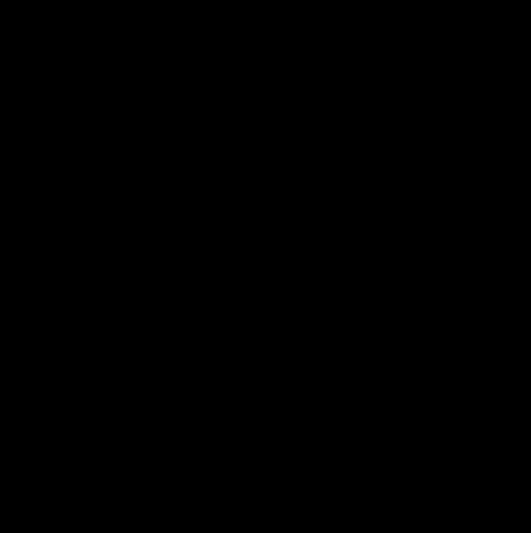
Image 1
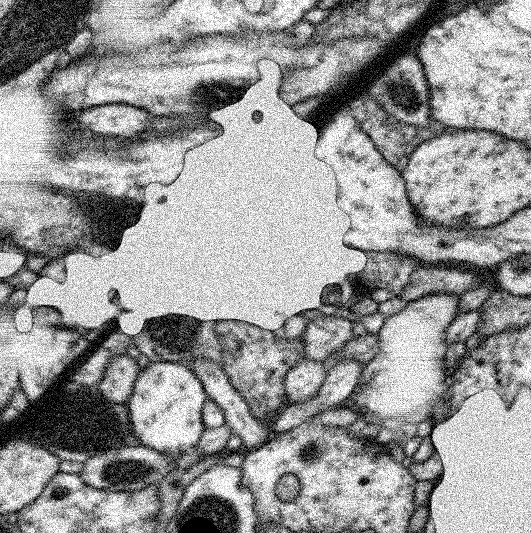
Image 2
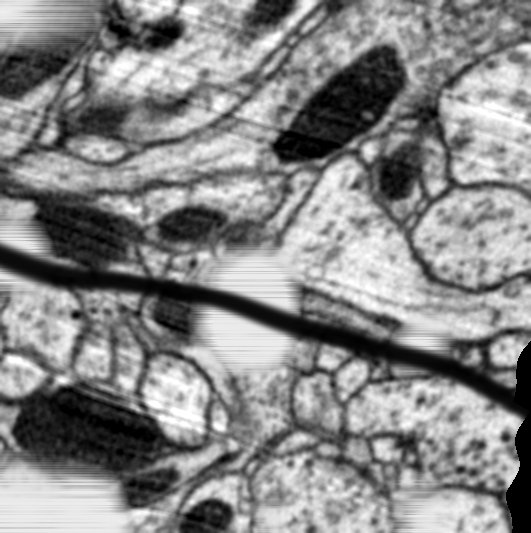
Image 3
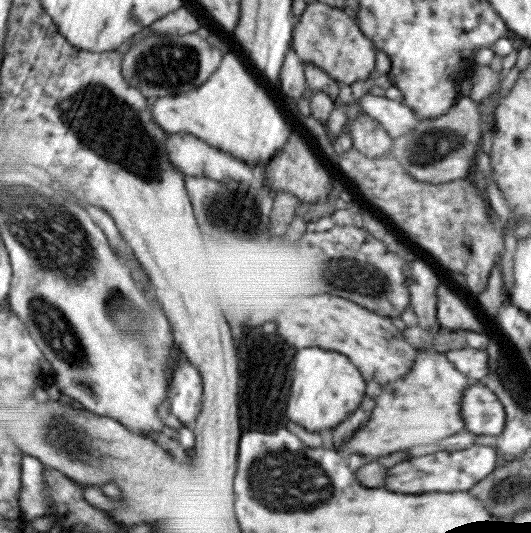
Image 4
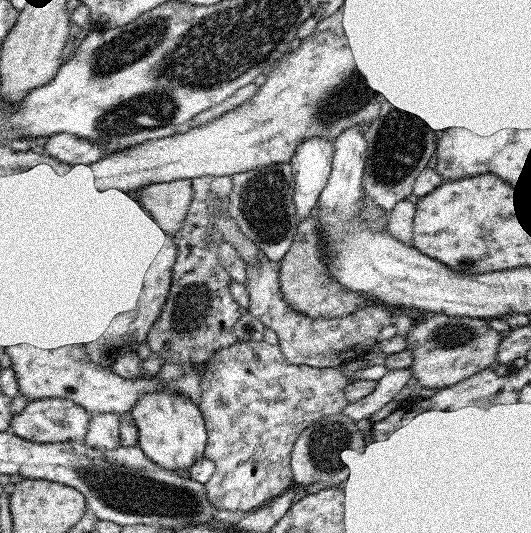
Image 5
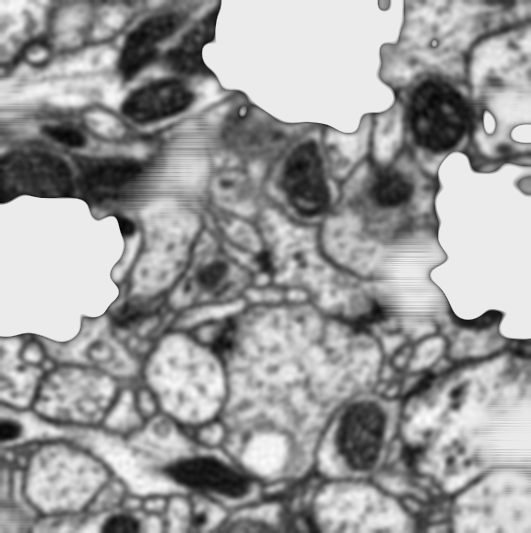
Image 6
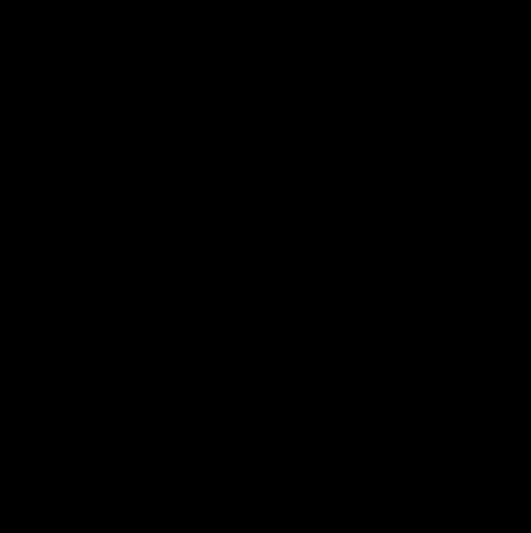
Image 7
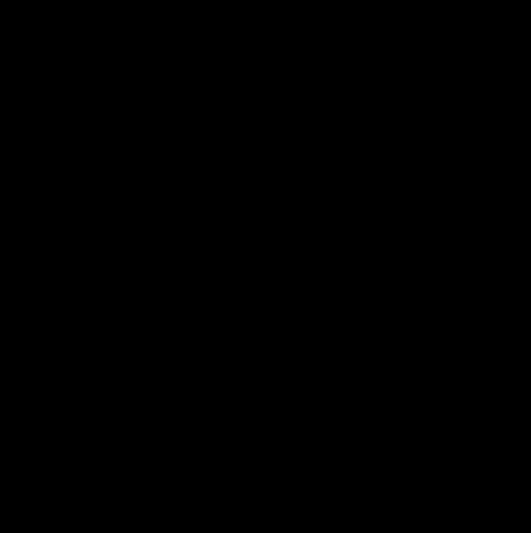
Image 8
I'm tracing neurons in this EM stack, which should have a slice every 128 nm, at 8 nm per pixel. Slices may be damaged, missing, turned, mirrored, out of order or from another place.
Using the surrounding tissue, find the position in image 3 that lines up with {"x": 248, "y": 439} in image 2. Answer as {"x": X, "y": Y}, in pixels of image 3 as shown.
{"x": 254, "y": 443}

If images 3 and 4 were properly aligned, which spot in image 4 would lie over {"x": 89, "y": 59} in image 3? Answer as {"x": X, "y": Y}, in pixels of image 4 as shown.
{"x": 85, "y": 399}

